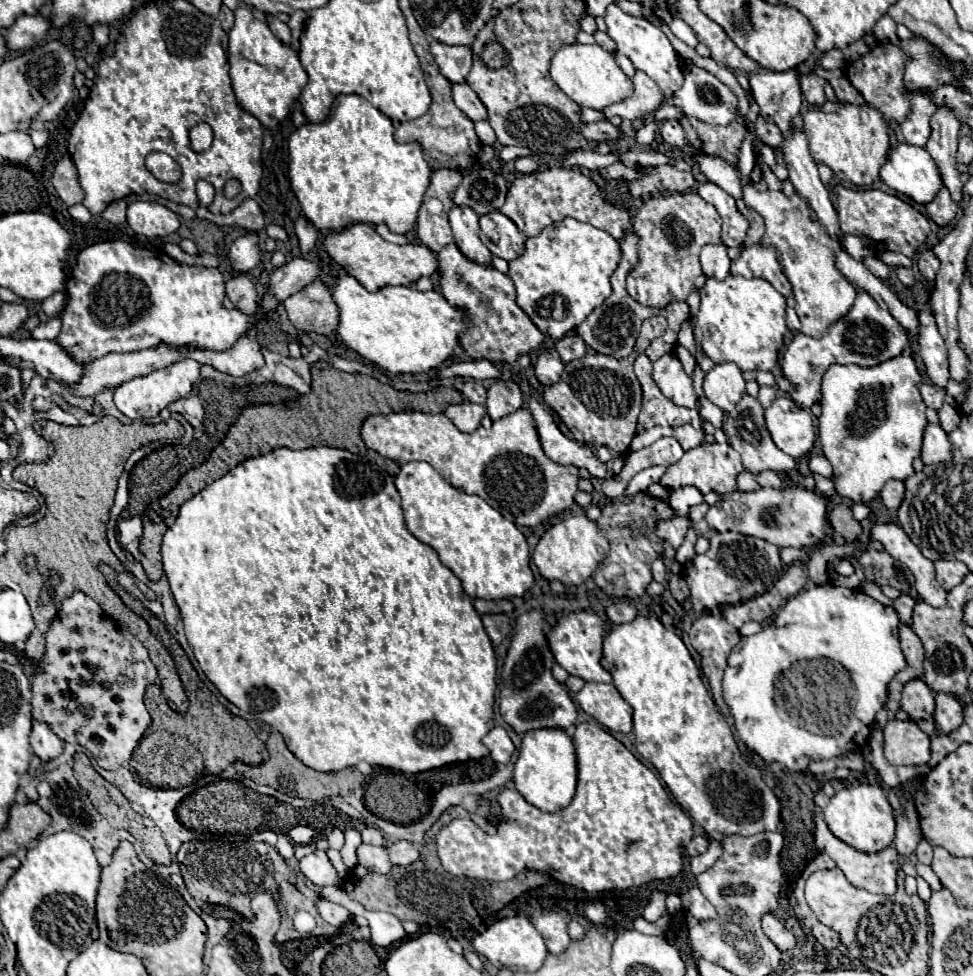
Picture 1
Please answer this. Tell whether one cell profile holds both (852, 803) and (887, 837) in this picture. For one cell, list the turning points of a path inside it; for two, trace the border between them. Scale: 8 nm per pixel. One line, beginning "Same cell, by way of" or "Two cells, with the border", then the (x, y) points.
Same cell, by way of (864, 825)

